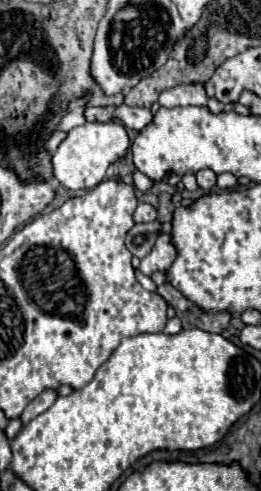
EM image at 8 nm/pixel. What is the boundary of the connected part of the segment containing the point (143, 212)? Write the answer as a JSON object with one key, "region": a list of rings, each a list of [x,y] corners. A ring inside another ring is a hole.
{"region":[[[138,204],[136,212],[134,212],[134,222],[152,222],[152,220],[156,220],[156,216],[158,216],[158,212],[154,206]]]}

